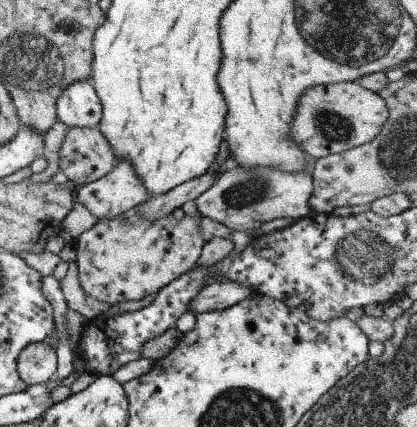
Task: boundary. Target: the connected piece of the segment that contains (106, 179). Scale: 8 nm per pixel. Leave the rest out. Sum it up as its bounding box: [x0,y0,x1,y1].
[76,158,148,220]

